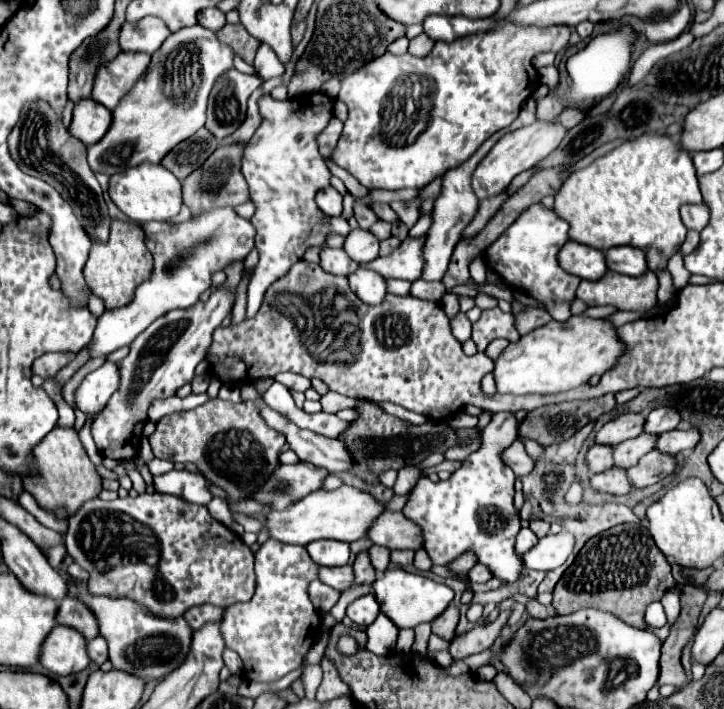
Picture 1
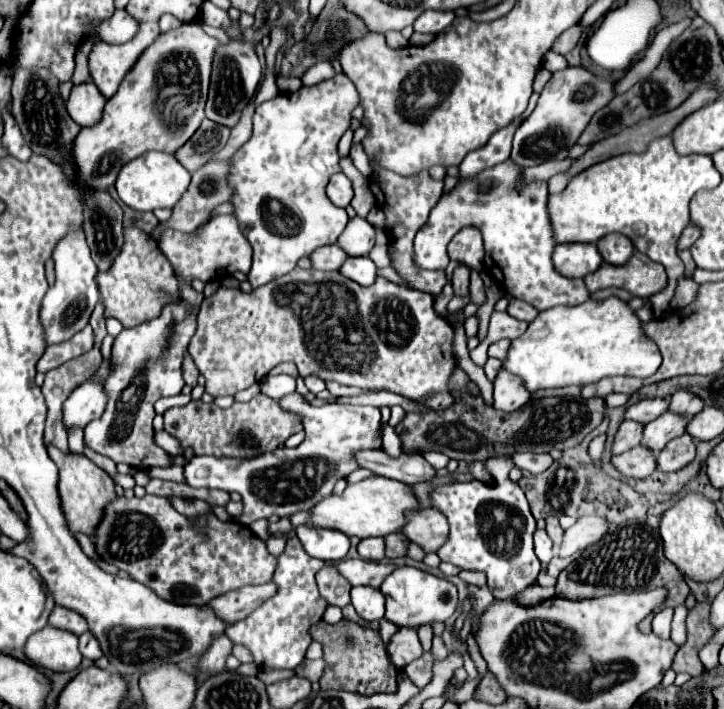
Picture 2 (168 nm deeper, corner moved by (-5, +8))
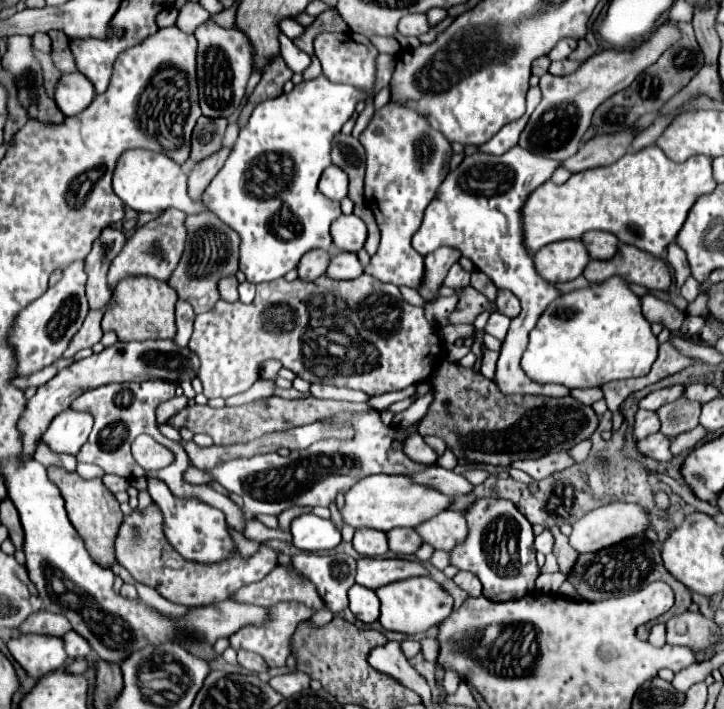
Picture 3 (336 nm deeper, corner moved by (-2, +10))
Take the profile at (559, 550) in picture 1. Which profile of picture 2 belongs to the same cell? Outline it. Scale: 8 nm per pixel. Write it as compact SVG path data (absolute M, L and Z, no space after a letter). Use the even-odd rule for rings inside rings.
M582 516L576 520L574 526L570 526L564 532L562 544L558 548L558 556L560 558L568 558L584 548L588 548L590 544L594 544L596 540L600 540L600 536L604 536L606 532L606 522L598 516Z

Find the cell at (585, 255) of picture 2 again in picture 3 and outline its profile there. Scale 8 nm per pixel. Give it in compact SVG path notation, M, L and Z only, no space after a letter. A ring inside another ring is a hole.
M581 240L553 242L533 254L537 274L547 282L569 282L581 276L589 254Z

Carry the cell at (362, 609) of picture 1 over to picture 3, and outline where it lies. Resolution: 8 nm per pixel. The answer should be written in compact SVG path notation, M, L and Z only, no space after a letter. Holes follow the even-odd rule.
M355 584L349 590L349 608L355 614L357 620L371 624L379 618L379 598L375 596L373 590Z

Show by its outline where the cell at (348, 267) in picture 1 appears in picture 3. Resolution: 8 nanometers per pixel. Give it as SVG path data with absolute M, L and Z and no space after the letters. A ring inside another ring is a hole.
M311 250L301 258L301 264L297 264L297 274L305 282L313 282L315 278L325 274L325 266L329 266L331 254L325 250Z

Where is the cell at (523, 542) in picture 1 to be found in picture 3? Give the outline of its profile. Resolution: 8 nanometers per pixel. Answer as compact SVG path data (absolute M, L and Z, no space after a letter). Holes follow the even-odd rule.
M543 530L543 534L535 536L535 548L537 548L537 552L549 554L553 550L553 542L555 542L555 538L553 538L553 534L549 530Z

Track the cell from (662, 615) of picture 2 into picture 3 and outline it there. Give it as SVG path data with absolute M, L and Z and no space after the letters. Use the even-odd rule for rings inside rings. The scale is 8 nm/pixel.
M655 624L653 630L651 630L651 636L649 636L649 642L657 648L665 646L665 624Z

